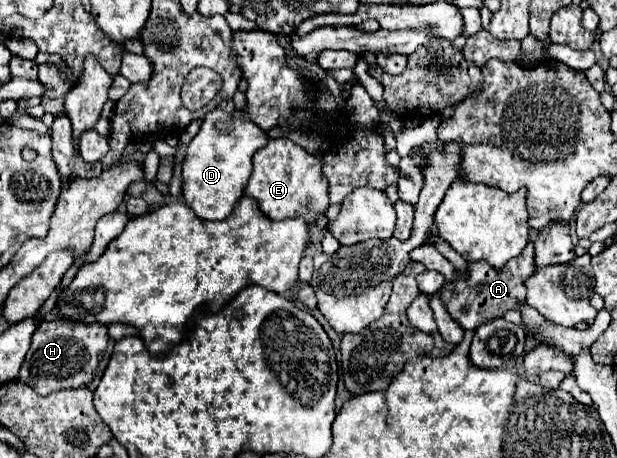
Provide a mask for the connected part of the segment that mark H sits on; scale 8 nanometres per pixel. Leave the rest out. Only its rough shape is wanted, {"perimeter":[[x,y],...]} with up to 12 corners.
{"perimeter":[[42,321],[20,369],[38,395],[48,383],[88,385],[108,327]]}

